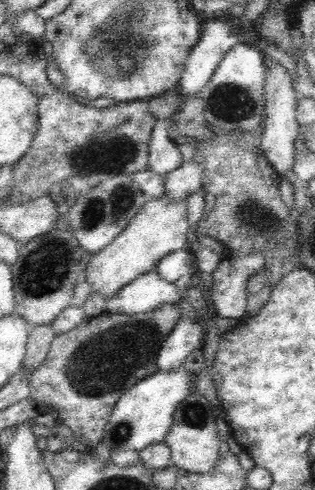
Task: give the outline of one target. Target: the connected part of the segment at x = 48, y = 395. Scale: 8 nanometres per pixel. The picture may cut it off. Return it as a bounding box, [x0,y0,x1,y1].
[29,304,181,454]

